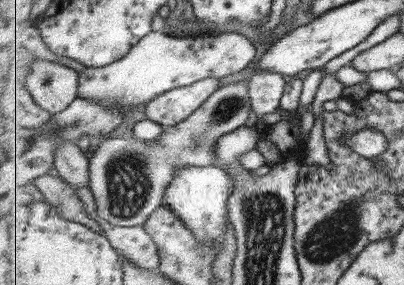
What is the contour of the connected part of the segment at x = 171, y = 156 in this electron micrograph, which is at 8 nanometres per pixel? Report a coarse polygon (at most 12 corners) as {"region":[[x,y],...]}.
{"region":[[221,87],[155,142],[107,137],[89,156],[103,222],[143,226],[179,168],[213,166],[253,113]]}

